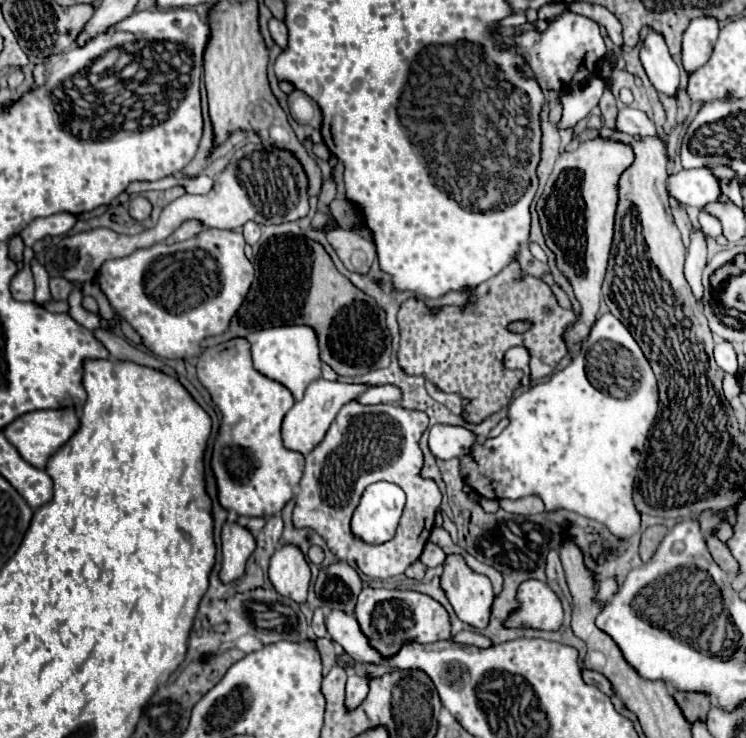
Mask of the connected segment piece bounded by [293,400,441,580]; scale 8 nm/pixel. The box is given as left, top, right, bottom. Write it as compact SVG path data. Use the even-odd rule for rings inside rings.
M355 400L345 404L327 430L323 442L305 456L305 470L295 496L293 526L313 528L339 560L357 564L357 568L369 578L385 580L403 574L409 564L419 560L441 504L437 484L419 476L423 466L419 438L425 428L427 416L423 412L405 410L395 404L363 406ZM379 480L399 484L407 494L407 504L395 538L381 546L369 546L351 536L349 520L363 490Z

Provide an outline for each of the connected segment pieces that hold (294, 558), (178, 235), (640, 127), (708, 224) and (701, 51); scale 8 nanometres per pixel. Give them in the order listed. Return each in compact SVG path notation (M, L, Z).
M289 544L275 550L269 564L269 580L281 596L287 596L297 604L307 600L311 570L297 546Z
M187 220L187 222L183 222L165 242L167 244L175 244L175 242L183 242L183 240L189 240L189 238L193 238L195 234L199 234L201 230L203 230L205 226L201 224L201 222L197 222L197 220Z
M623 108L619 110L619 116L617 116L617 130L621 132L627 132L627 134L641 134L645 136L659 137L659 130L657 126L653 124L653 120L649 120L649 116L643 112L643 110L637 110L637 108Z
M701 212L701 214L699 214L699 222L701 222L701 228L703 228L703 232L705 232L707 236L717 238L717 236L722 234L721 224L719 224L719 220L717 220L717 218L713 218L713 216L709 216L709 214Z
M699 16L691 20L683 34L683 66L689 74L709 60L717 36L719 22L713 16Z

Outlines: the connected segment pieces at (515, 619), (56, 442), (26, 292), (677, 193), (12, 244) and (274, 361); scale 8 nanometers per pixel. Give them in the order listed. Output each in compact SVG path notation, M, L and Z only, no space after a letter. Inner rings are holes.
M527 580L521 584L517 600L521 602L521 608L509 616L507 626L527 626L539 630L557 630L561 626L563 608L549 584Z
M61 408L61 410L35 410L27 412L19 418L15 418L7 428L3 428L5 438L17 448L17 452L27 460L31 466L45 470L47 460L75 434L79 428L79 416L73 408Z
M25 266L13 278L13 282L11 282L11 294L13 294L15 300L31 302L33 300L33 292L35 292L35 284L33 284L33 278L31 278L31 268Z
M709 168L681 170L679 174L669 176L667 190L681 206L697 208L703 208L707 202L717 200L721 194L719 180Z
M15 236L15 238L11 238L9 240L9 258L13 260L13 262L19 262L19 260L23 260L23 240L19 238L19 236Z
M279 326L279 328L259 330L249 334L247 342L251 344L253 368L259 374L283 384L293 394L295 400L301 400L309 382L321 376L319 346L317 346L315 332L309 326Z

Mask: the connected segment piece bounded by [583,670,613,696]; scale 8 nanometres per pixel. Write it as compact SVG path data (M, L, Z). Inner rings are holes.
M583 670L583 680L587 682L587 684L593 684L593 686L597 686L601 692L605 692L605 694L613 694L613 688L611 688L611 684L609 684L609 680L603 676L603 674L599 674L599 672L591 672L591 670Z

